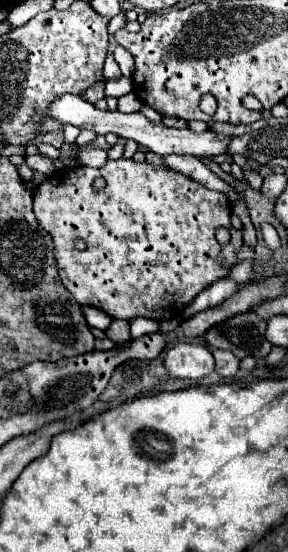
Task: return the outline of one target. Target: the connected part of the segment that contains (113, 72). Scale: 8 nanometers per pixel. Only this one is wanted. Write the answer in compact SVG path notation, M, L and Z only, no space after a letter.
M109 53L107 59L105 59L105 73L103 75L105 75L105 79L119 79L119 77L123 77L121 71L119 71L119 65L113 59L113 53Z

